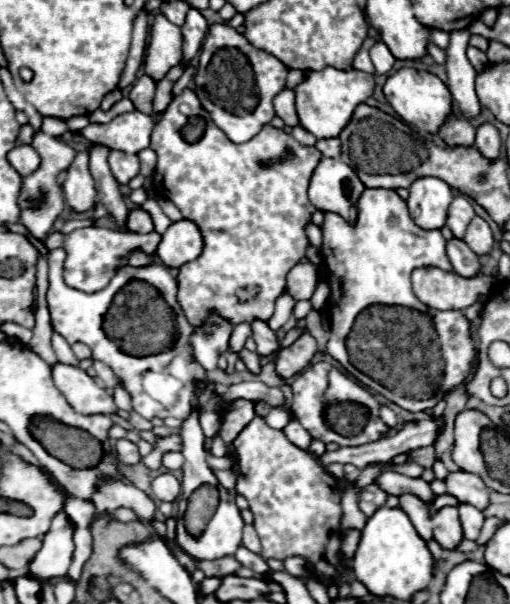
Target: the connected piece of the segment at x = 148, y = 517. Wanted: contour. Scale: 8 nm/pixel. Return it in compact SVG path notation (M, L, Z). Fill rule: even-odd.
M104 480L100 486L100 492L96 492L96 500L92 500L98 514L102 512L102 506L126 506L136 512L136 516L150 526L156 520L156 504L154 500L138 490L132 484L126 484L122 480Z

